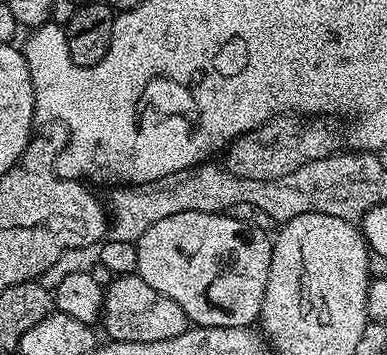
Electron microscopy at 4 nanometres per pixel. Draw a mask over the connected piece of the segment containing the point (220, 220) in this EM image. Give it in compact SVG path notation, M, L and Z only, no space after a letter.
M174 213L174 217L150 225L146 233L135 242L138 249L136 274L166 293L170 301L178 301L189 320L198 327L251 327L259 320L262 297L266 293L266 281L272 260L272 239L269 232L251 227L227 213Z

